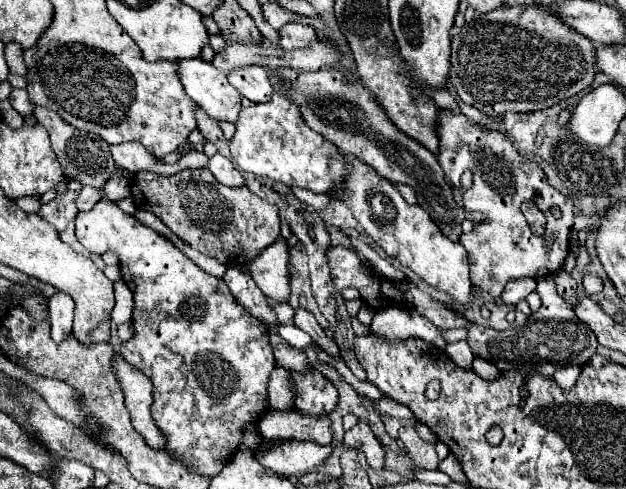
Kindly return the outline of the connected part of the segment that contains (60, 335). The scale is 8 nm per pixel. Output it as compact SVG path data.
M57 292L55 296L49 298L49 314L51 314L49 324L51 324L51 338L55 340L55 344L61 344L71 334L73 308L75 304L69 294Z

